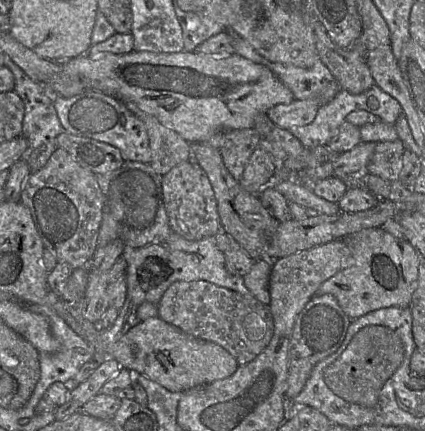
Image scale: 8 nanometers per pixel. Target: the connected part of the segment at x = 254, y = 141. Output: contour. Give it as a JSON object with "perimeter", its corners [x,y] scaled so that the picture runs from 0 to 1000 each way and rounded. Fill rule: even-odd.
{"perimeter":[[[598,295],[529,306],[515,350],[527,383],[555,418],[567,418],[574,390],[612,325],[614,316]]]}

